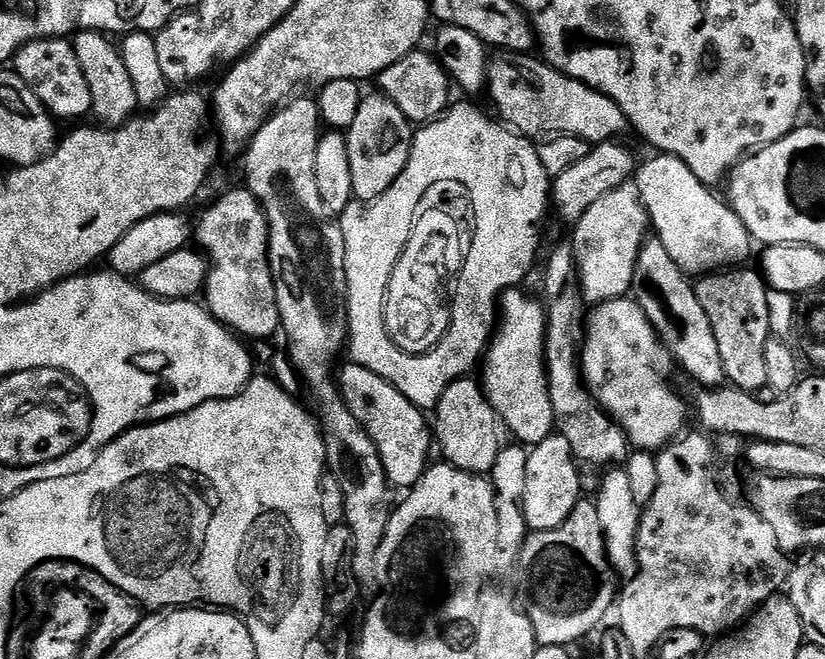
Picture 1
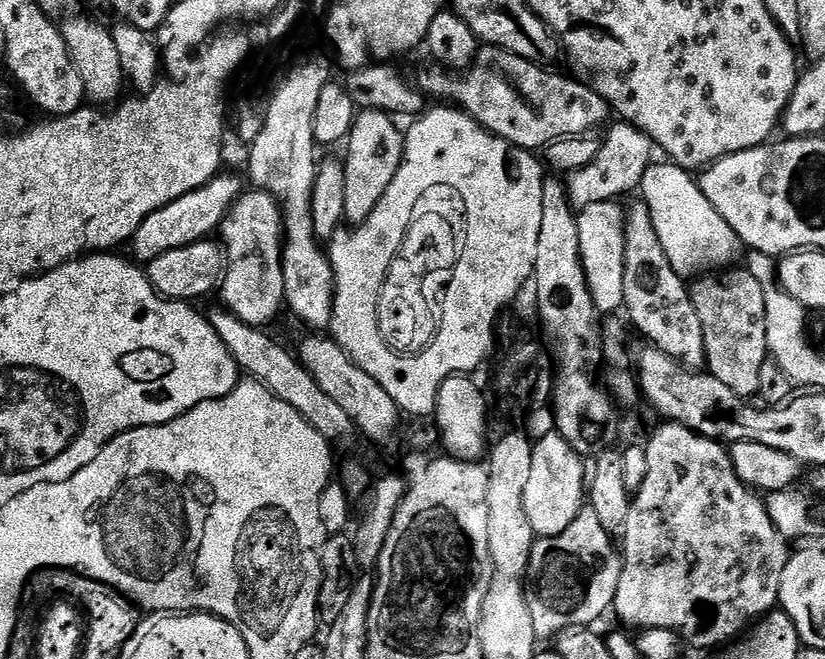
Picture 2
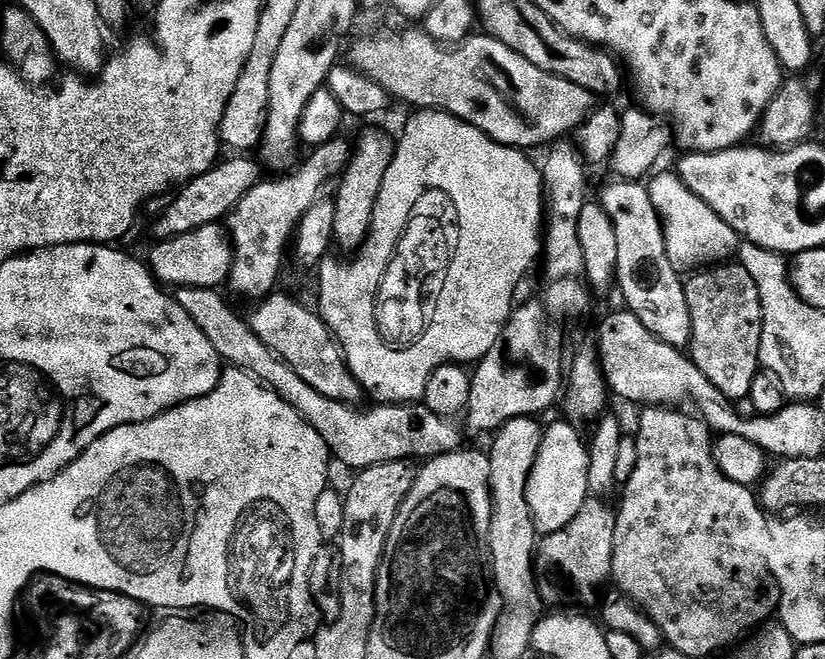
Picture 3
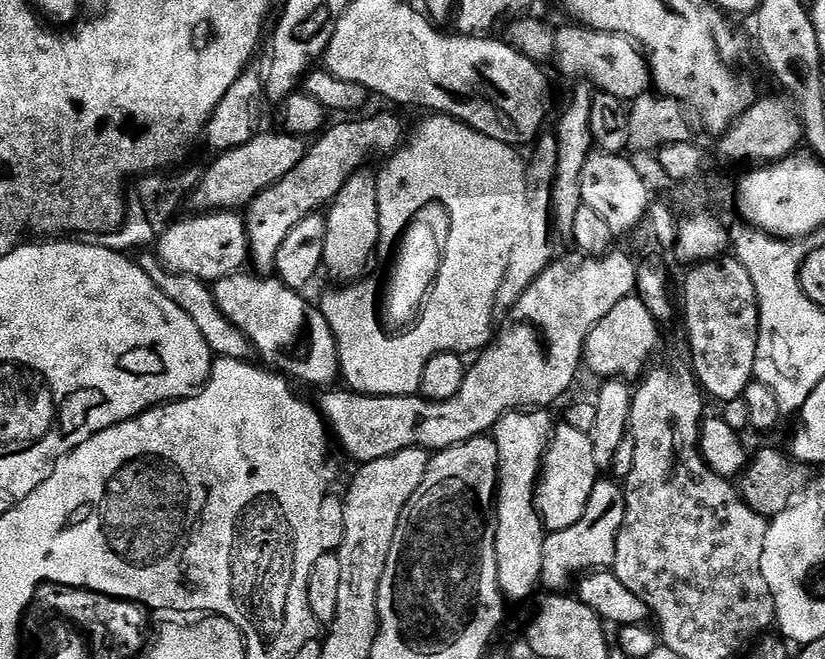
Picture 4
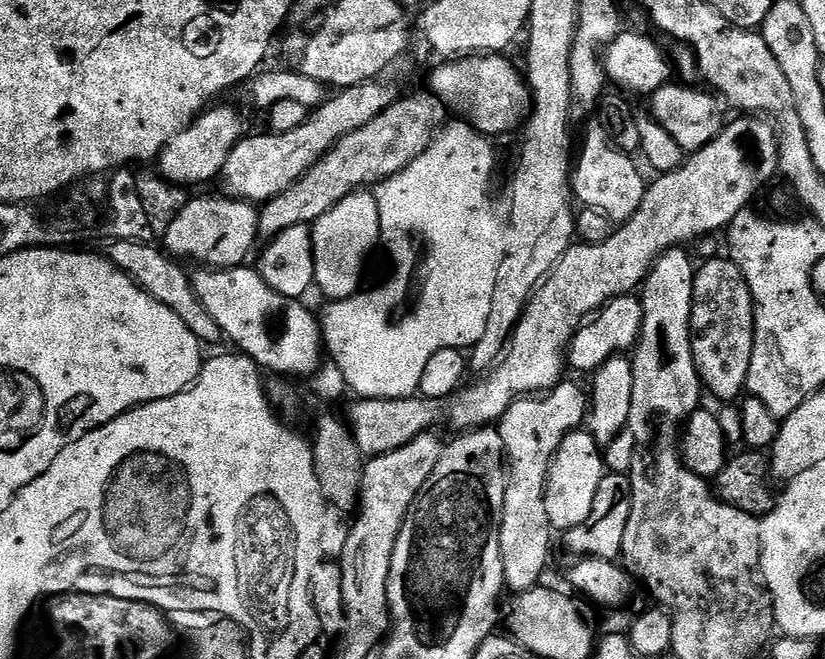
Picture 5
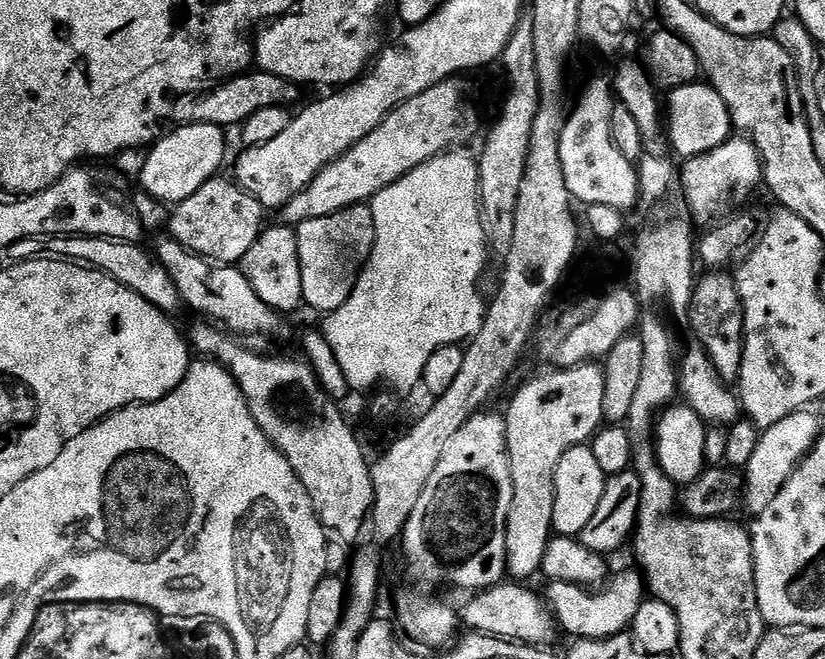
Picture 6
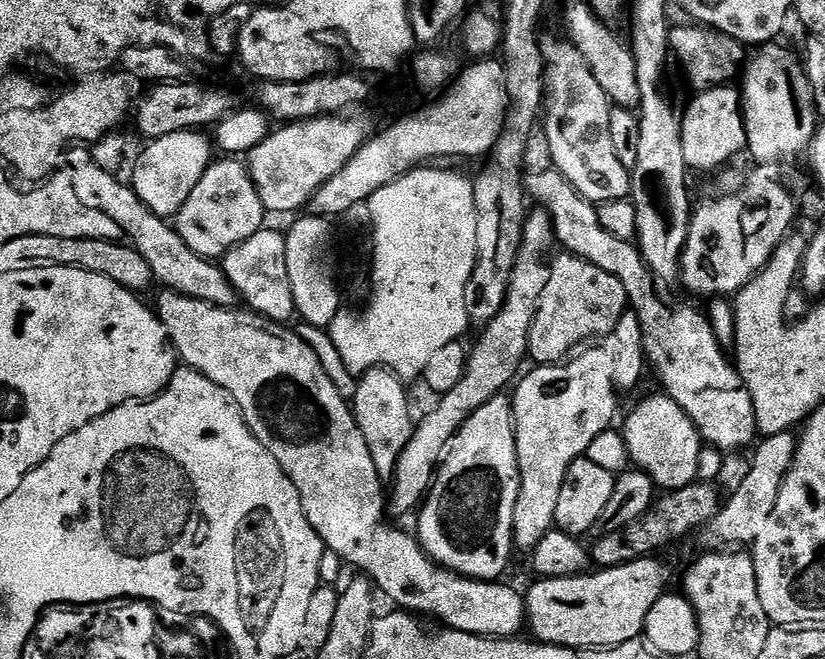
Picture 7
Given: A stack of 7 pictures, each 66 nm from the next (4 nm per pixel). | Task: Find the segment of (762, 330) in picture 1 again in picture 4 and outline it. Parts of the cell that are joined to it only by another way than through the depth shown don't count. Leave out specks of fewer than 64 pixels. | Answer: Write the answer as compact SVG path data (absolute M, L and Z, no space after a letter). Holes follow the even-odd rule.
M735 258L726 259L706 261L687 269L688 277L684 280L684 324L688 327L688 348L692 351L690 368L697 384L709 397L712 395L716 400L739 401L754 380L752 371L758 348L760 311L750 274L746 274L746 270Z

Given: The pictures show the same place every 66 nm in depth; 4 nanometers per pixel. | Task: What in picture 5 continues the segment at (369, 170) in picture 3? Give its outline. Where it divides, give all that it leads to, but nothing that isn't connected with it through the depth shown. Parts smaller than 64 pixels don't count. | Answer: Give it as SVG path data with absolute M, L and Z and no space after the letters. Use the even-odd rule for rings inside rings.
M371 191L352 192L338 206L326 210L322 218L311 225L312 269L314 284L325 296L325 301L345 300L361 291L360 275L372 256L372 251L381 243L380 219L375 195Z

